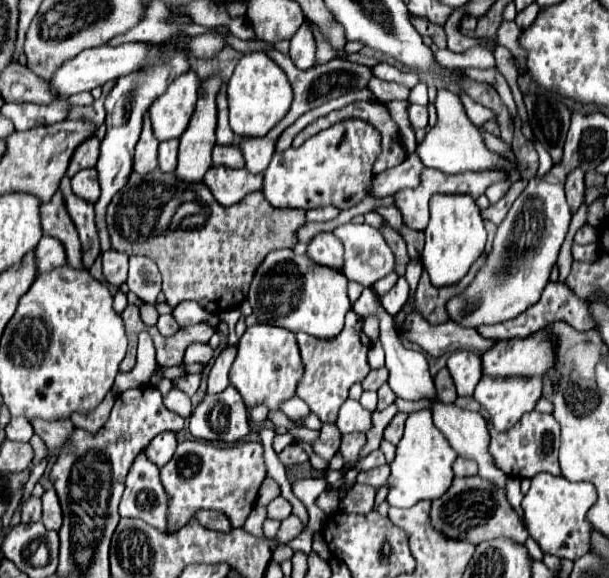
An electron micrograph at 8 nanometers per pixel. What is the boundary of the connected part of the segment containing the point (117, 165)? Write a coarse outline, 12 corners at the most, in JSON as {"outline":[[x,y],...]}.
{"outline":[[154,63],[116,81],[106,97],[106,137],[94,205],[102,251],[106,207],[132,173],[150,105],[190,63]]}

